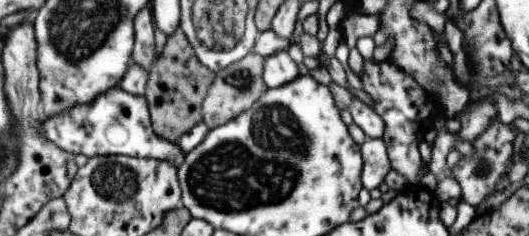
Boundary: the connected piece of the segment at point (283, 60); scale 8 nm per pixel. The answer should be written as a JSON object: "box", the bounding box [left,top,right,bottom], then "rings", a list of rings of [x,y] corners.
{"box":[263,49,299,88],"rings":[[[286,49],[270,55],[264,61],[263,77],[268,88],[276,88],[299,77],[299,66]]]}

